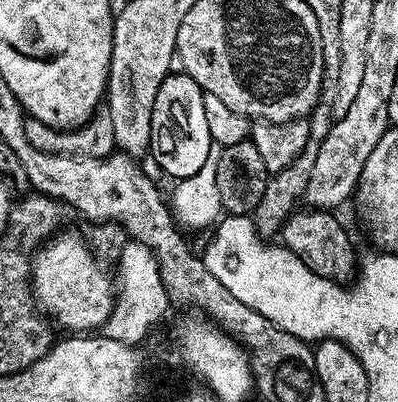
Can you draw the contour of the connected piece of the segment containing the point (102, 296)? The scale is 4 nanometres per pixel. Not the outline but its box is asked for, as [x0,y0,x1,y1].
[32,233,116,331]

